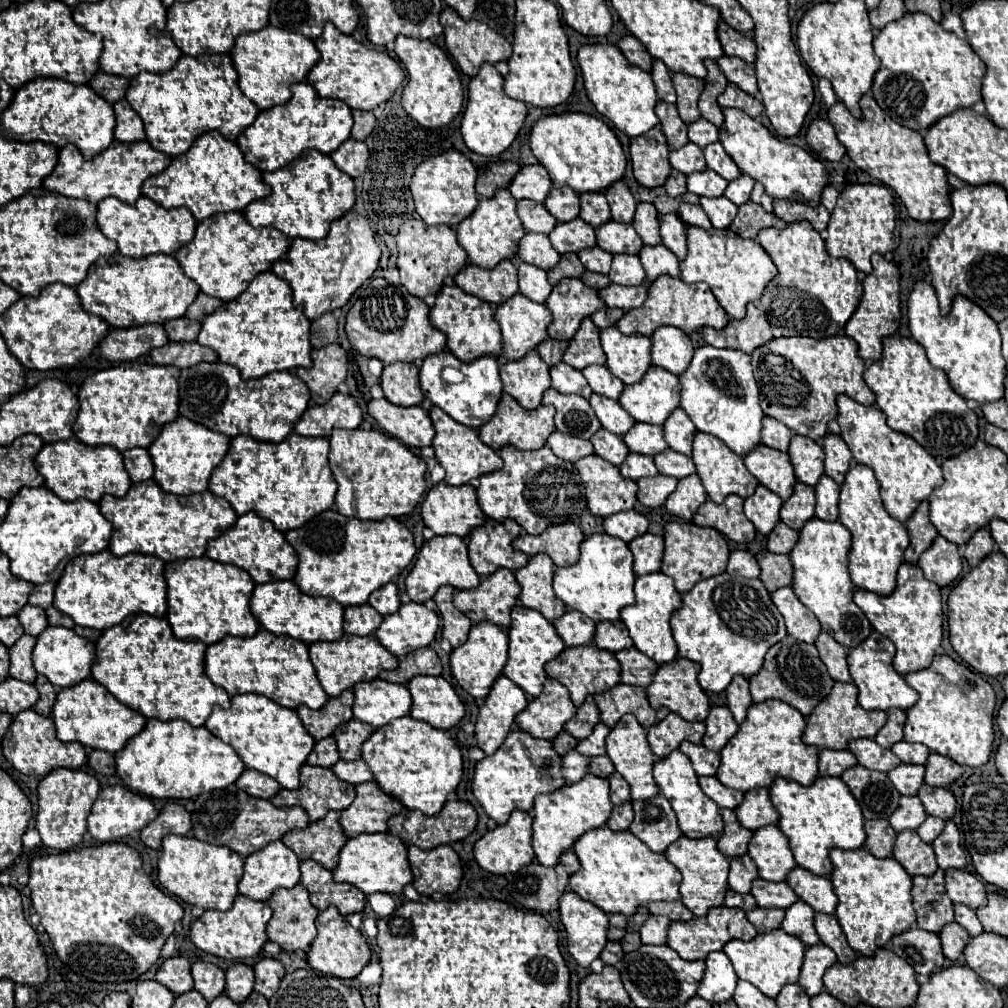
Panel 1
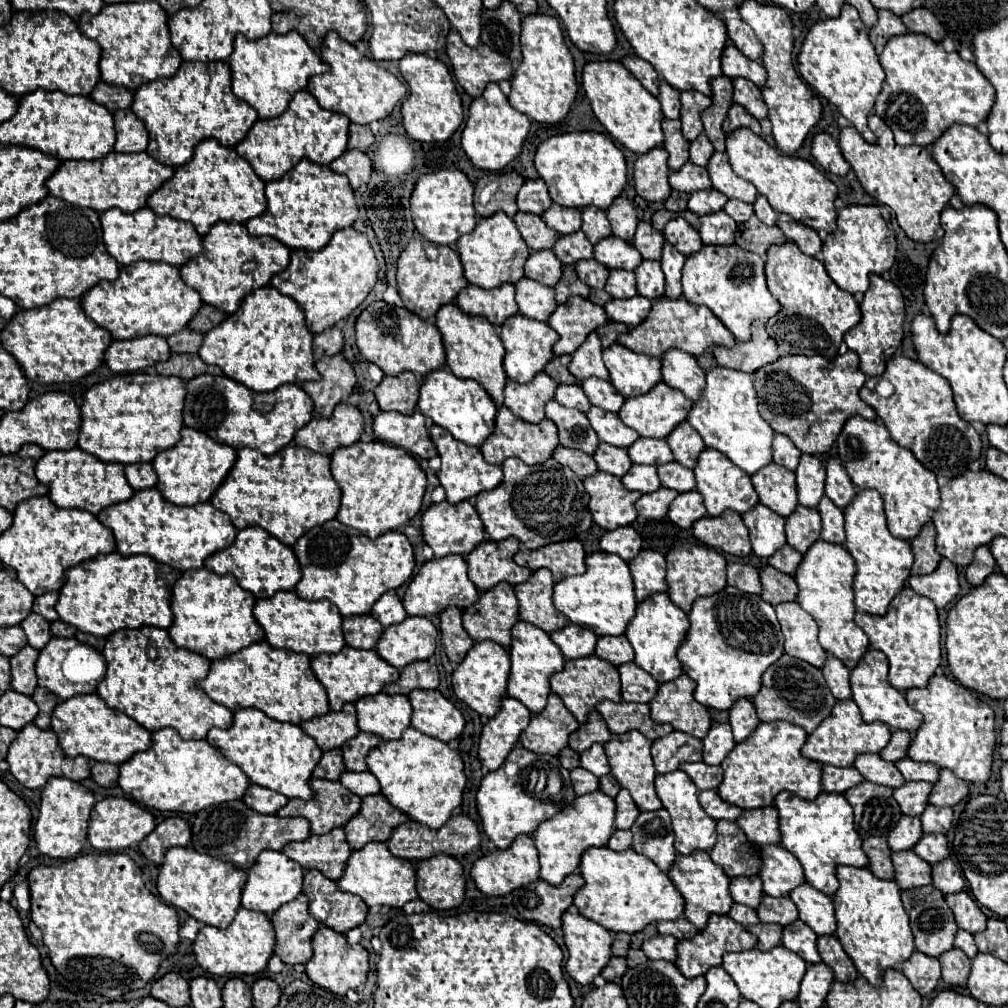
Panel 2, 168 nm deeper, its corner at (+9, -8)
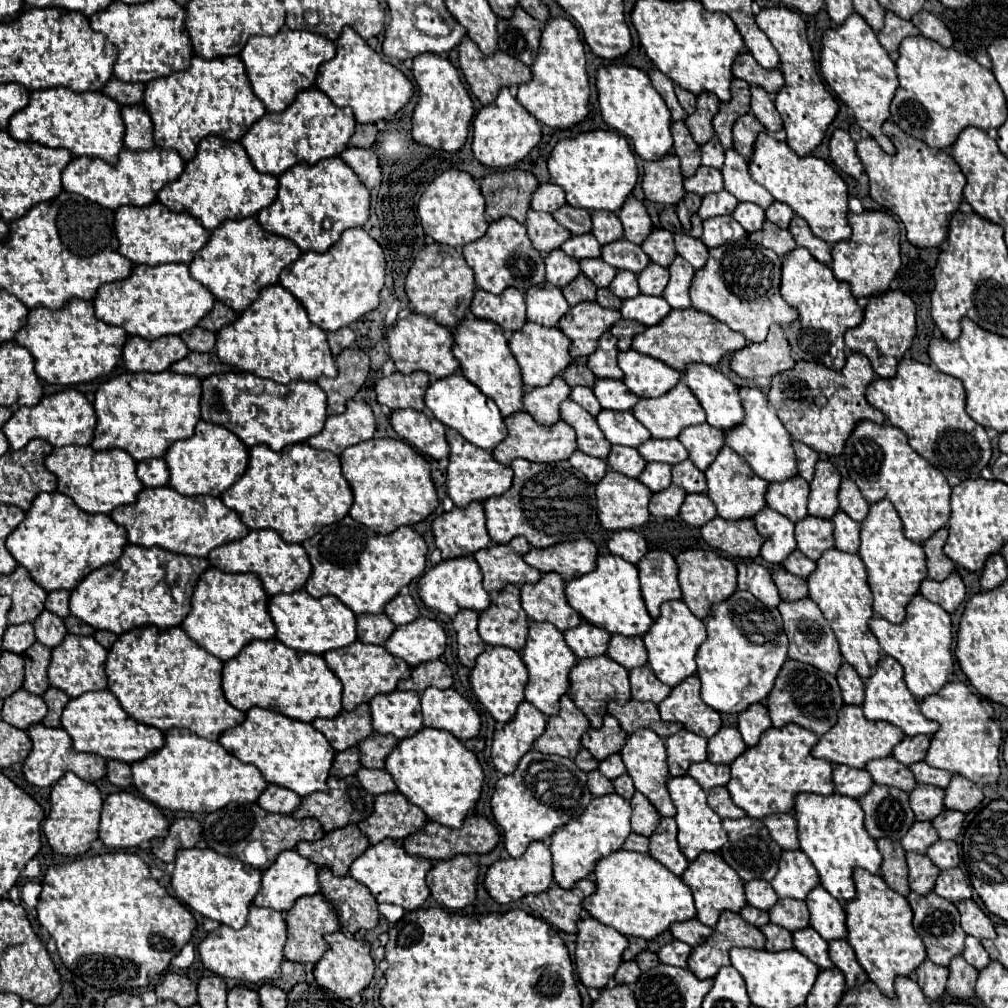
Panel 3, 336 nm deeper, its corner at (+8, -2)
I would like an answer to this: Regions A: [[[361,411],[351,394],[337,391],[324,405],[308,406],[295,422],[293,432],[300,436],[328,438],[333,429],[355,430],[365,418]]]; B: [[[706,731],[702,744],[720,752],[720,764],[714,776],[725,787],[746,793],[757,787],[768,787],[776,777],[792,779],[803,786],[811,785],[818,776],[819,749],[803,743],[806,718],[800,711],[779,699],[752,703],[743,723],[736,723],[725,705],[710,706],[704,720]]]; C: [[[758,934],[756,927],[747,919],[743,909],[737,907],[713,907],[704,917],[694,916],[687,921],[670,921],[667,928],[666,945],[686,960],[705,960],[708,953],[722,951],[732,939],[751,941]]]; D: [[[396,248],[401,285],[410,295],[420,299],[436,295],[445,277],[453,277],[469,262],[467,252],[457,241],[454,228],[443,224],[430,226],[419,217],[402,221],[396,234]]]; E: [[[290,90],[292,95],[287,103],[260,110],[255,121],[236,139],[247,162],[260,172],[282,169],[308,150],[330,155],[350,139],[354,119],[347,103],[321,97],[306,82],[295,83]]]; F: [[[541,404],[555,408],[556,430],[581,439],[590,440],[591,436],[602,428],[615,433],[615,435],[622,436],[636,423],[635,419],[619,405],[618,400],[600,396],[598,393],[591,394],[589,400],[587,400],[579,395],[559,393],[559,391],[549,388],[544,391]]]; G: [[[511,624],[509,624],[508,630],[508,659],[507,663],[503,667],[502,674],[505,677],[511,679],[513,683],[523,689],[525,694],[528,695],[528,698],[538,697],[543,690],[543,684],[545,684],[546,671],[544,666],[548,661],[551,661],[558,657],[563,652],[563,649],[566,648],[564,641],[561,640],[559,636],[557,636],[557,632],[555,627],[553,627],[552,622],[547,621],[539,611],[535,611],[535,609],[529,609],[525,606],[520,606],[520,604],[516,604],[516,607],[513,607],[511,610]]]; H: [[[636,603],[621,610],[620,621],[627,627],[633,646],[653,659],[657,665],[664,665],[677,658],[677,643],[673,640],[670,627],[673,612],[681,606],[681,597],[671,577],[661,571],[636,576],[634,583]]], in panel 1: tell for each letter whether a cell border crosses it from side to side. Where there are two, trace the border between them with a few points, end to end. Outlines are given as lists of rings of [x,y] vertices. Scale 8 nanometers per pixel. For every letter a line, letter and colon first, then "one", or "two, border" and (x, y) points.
A: one
B: two, border (739, 724), (737, 730), (720, 751)
C: one
D: one
E: one
F: two, border (589, 400), (590, 407), (602, 427)
G: one
H: one

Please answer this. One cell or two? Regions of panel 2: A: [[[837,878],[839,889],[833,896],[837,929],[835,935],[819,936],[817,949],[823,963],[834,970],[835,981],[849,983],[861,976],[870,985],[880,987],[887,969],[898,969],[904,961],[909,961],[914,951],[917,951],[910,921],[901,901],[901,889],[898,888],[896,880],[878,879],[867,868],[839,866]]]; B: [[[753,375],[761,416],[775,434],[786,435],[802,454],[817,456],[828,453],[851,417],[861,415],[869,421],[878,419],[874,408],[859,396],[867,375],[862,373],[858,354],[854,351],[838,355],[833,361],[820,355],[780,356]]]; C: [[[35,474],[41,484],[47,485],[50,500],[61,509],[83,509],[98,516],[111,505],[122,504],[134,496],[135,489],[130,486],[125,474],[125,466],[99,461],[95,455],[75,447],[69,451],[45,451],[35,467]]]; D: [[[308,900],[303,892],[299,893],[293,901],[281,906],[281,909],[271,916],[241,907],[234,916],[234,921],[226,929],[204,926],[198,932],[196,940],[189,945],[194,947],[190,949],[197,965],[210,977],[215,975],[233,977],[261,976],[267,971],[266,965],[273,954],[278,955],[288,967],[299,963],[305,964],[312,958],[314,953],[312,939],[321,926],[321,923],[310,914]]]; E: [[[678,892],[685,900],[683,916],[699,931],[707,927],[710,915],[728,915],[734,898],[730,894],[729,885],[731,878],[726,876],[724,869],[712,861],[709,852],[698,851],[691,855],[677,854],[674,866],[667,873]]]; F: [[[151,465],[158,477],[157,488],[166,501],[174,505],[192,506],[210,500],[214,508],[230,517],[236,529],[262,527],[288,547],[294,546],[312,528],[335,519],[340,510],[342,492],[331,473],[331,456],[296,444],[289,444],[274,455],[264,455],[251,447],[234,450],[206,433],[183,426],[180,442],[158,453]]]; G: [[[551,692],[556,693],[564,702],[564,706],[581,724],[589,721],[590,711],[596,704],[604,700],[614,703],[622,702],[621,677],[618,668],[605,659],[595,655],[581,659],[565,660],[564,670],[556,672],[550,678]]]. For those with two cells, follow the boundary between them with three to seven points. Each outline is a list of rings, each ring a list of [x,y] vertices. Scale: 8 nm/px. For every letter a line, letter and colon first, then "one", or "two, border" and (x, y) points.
A: two, border (835, 935), (848, 955), (859, 975)
B: one
C: one
D: two, border (271, 916), (271, 925), (275, 932), (274, 953)
E: one
F: two, border (237, 450), (231, 469), (209, 499)
G: one

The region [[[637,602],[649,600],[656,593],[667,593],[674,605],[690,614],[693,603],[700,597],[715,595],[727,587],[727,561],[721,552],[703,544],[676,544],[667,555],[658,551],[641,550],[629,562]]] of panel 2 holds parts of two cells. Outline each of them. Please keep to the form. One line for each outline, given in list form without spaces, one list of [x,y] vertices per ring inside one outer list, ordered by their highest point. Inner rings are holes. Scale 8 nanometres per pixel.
[[[676,544],[665,555],[667,561],[667,595],[674,605],[690,614],[693,603],[700,597],[715,595],[727,587],[727,561],[721,552],[703,544]]]
[[[641,550],[641,553],[629,562],[629,568],[638,603],[649,600],[649,597],[656,593],[667,593],[667,561],[658,551]]]

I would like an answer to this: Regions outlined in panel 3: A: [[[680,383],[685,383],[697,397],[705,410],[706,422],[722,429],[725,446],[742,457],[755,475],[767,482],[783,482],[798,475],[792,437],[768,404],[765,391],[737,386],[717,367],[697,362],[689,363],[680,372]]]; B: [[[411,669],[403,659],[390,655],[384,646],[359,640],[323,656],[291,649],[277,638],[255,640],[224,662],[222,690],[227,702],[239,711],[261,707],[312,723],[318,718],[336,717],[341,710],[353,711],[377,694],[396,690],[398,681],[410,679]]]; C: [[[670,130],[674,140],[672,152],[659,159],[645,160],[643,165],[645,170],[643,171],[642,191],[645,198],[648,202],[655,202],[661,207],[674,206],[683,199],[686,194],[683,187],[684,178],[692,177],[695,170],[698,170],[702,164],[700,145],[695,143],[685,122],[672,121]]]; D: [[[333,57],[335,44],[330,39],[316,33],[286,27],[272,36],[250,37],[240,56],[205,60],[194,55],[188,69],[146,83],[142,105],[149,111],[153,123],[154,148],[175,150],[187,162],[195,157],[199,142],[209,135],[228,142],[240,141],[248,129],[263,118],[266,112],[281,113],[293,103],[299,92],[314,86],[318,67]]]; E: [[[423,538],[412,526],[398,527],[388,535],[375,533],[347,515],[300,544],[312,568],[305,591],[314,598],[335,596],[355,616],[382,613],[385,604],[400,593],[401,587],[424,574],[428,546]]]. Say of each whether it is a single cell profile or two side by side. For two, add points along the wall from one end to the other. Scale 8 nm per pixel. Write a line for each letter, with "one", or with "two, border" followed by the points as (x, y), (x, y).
A: two, border (738, 386), (736, 388), (736, 395), (741, 403), (743, 416), (739, 422), (722, 429)
B: two, border (322, 656), (328, 668), (341, 683), (342, 709)
C: two, border (673, 151), (679, 160), (680, 171), (684, 177)
D: two, border (240, 56), (239, 58), (243, 63), (252, 92), (263, 103), (266, 111)
E: one

